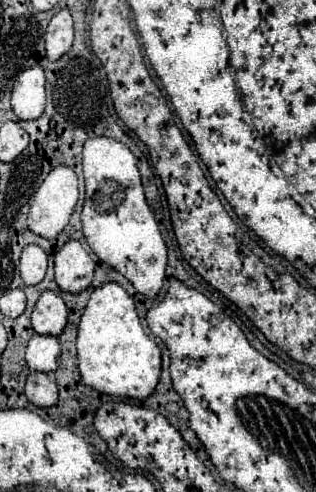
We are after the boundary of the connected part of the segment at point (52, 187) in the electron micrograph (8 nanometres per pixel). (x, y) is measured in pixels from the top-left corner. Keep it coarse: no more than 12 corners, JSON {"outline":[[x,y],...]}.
{"outline":[[57,165],[37,189],[27,225],[55,239],[77,205],[77,175]]}

